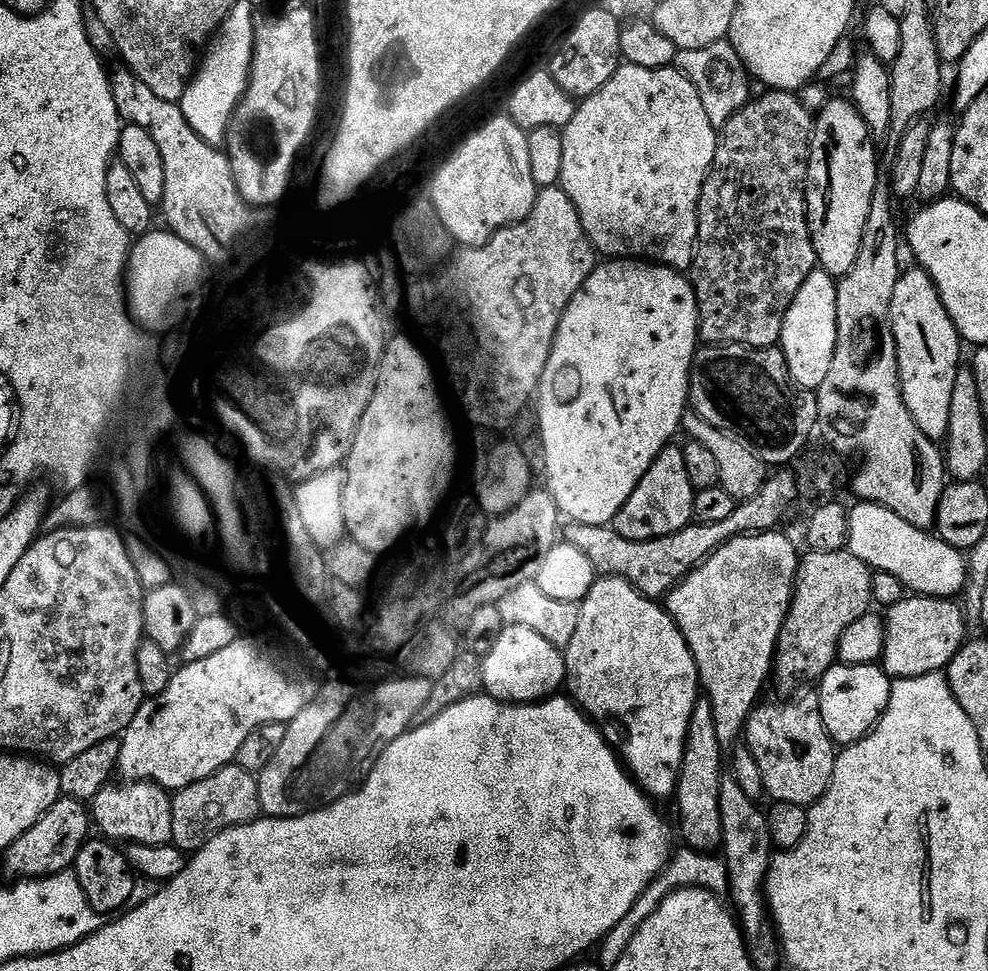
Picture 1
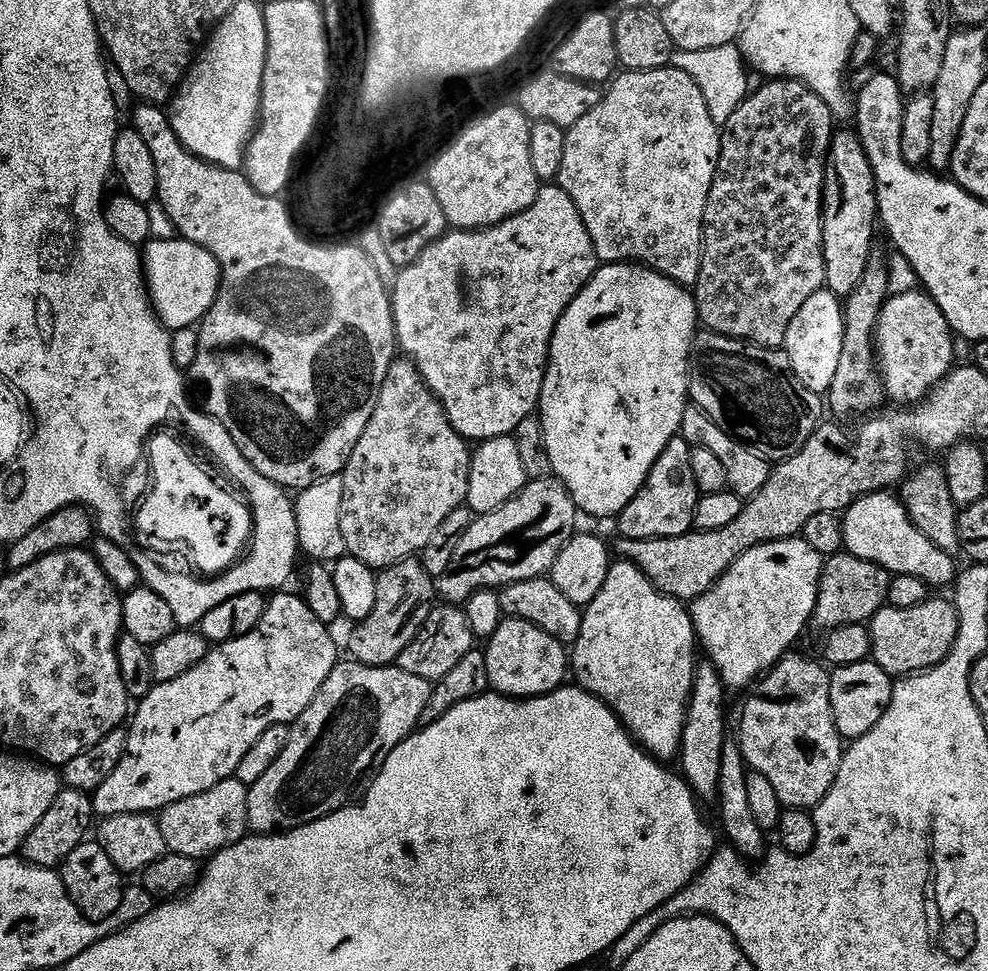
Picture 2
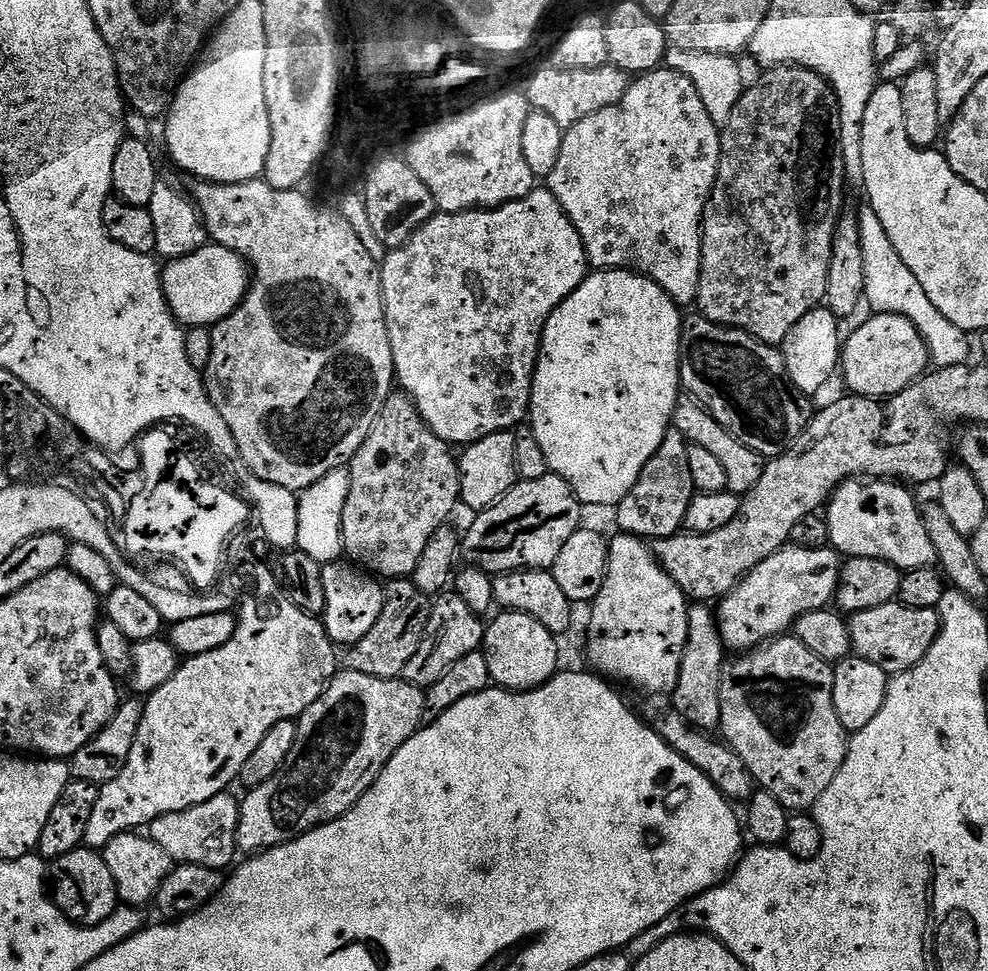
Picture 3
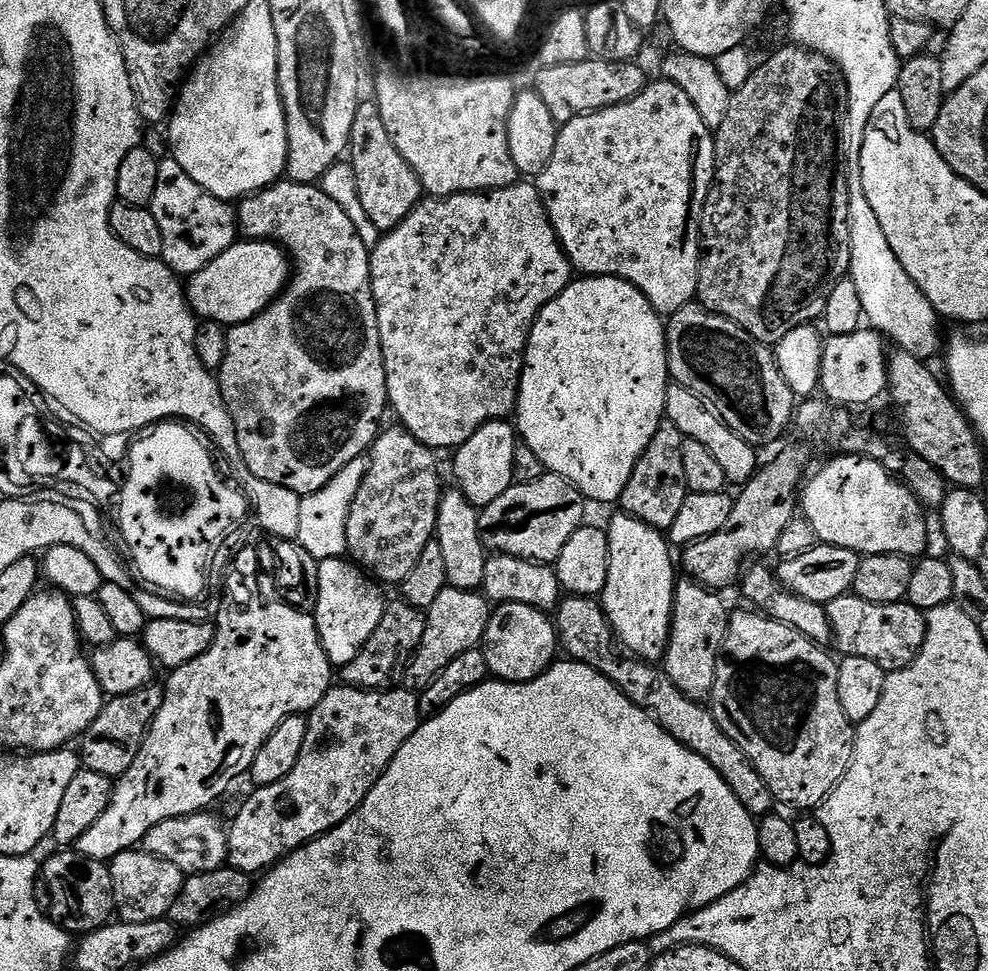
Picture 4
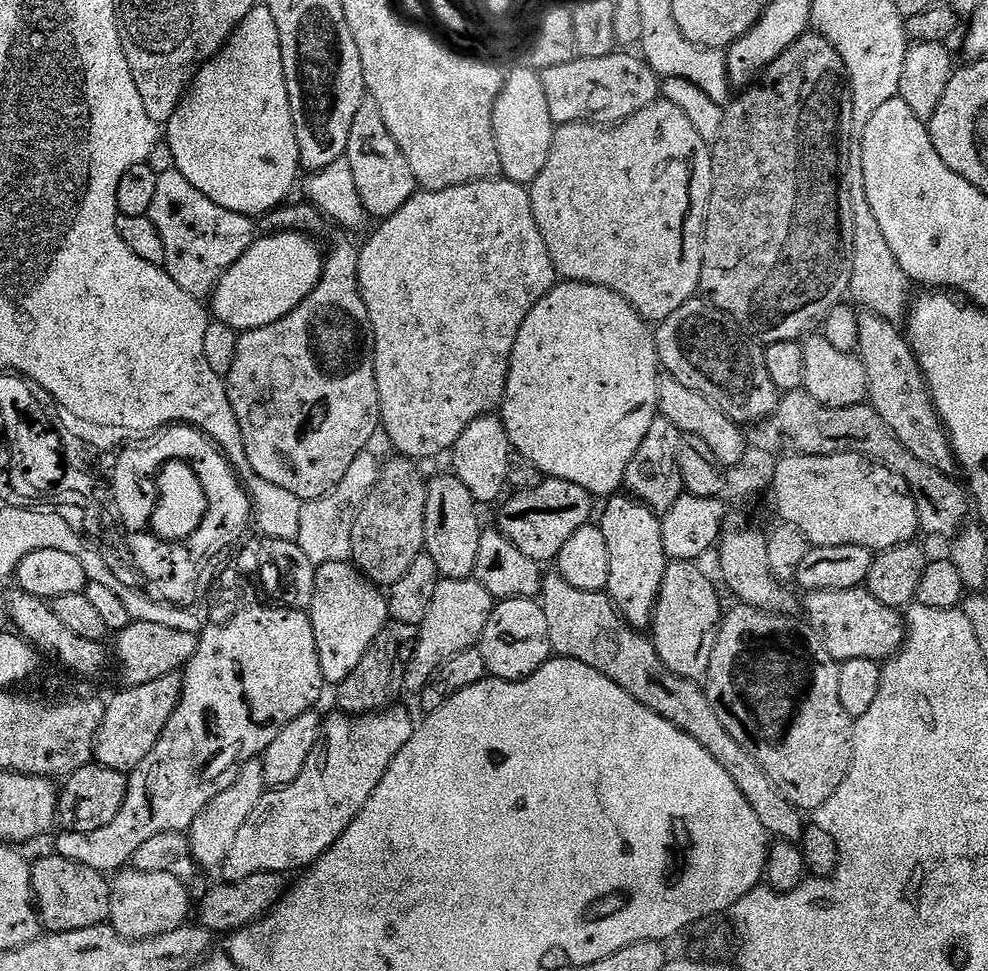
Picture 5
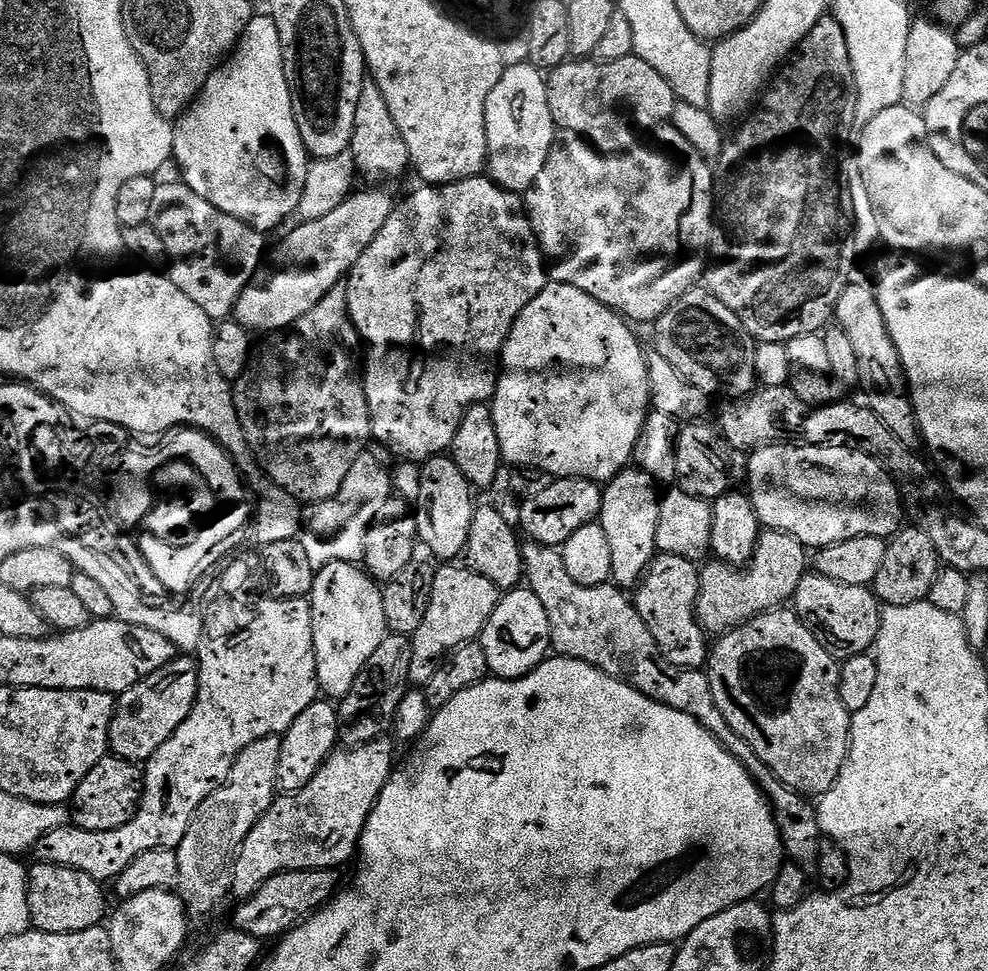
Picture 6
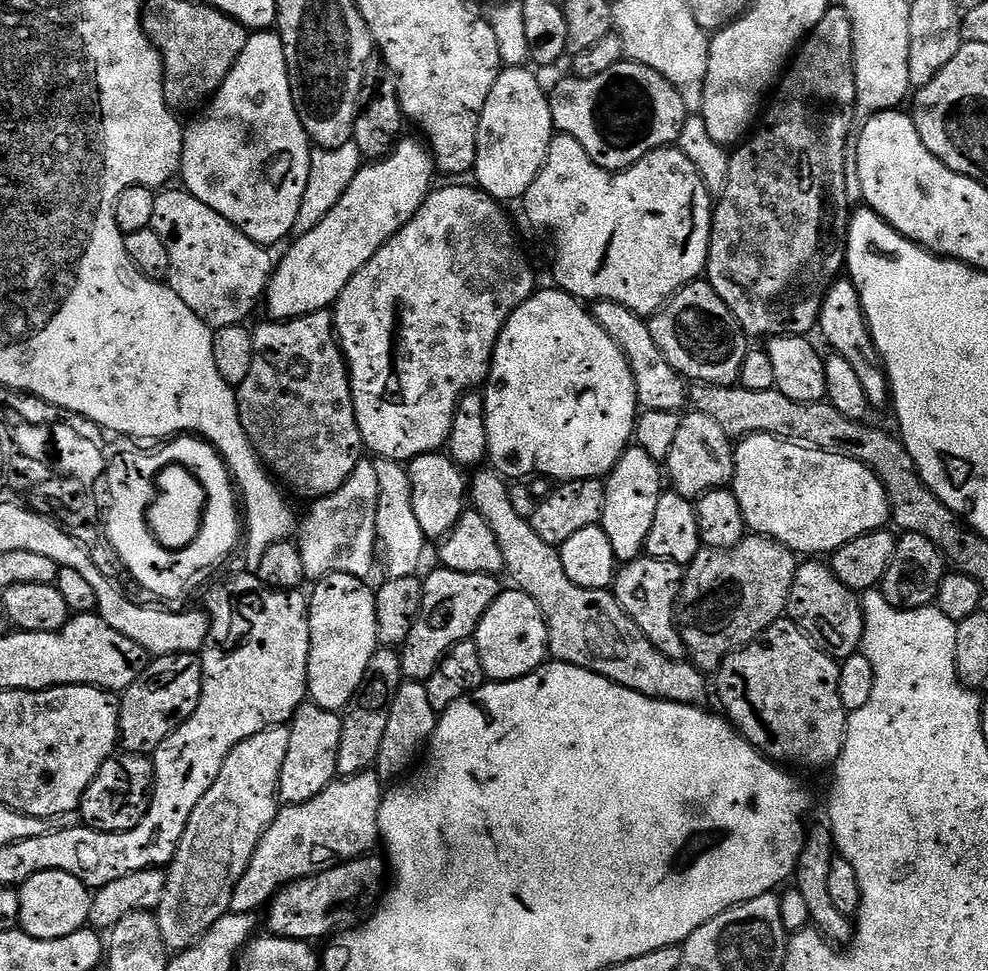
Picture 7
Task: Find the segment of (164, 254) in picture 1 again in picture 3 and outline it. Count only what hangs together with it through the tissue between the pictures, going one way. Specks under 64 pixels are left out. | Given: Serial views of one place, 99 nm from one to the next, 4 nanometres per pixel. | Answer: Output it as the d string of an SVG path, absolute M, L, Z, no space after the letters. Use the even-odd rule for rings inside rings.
M208 242L197 252L169 259L163 265L164 297L181 325L206 328L224 320L244 301L250 283L250 269L234 250Z

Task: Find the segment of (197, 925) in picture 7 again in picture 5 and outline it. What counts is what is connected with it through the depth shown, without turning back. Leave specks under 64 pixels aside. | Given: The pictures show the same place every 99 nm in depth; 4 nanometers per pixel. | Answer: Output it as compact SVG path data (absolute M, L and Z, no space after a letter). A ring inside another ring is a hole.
M260 758L246 762L238 778L234 778L234 783L226 786L226 790L222 790L218 798L210 798L210 802L202 806L202 814L194 818L186 835L192 847L192 857L201 869L219 869L223 865L226 854L230 854L230 846L234 846L234 841L238 838L238 830L242 830L242 825L246 818L250 818L254 806L258 806L258 802L264 797L266 785L262 774L263 765L263 759Z

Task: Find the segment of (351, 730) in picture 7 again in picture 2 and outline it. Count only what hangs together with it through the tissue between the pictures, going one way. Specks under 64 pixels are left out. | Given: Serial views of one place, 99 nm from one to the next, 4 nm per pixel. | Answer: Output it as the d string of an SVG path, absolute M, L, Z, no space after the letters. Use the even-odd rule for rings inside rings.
M416 558L383 569L376 577L376 586L374 610L370 610L370 614L353 627L356 629L348 640L348 652L355 663L371 668L387 668L395 665L402 650L414 642L426 618L430 618L432 609L437 607L438 593L436 580Z

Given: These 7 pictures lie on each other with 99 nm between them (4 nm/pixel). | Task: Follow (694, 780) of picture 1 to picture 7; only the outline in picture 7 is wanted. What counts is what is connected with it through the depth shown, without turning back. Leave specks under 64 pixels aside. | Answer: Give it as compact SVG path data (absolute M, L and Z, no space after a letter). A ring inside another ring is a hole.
M642 554L636 560L627 561L617 571L614 581L614 595L622 610L630 614L638 630L642 630L642 634L646 634L646 638L671 660L683 660L686 656L682 634L676 626L676 600L680 596L684 574L685 569L681 565Z

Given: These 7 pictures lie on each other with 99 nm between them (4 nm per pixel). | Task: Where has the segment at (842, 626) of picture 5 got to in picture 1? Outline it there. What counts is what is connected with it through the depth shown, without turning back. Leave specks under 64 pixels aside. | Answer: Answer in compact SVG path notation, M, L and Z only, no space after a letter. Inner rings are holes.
M919 594L909 595L902 602L898 602L893 608L886 612L886 646L884 647L884 659L882 667L887 676L893 681L909 680L910 678L922 678L926 674L944 672L948 663L964 648L969 639L968 623L969 617L965 609L956 605L957 601L943 596L921 596Z

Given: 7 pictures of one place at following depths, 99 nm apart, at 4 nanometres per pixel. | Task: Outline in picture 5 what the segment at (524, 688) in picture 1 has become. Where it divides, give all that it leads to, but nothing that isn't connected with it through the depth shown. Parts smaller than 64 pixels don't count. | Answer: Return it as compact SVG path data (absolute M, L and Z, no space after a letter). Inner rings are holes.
M502 600L493 607L490 622L482 630L479 645L482 658L486 658L488 676L497 680L525 680L534 674L553 655L550 646L550 630L546 627L546 614L536 600Z

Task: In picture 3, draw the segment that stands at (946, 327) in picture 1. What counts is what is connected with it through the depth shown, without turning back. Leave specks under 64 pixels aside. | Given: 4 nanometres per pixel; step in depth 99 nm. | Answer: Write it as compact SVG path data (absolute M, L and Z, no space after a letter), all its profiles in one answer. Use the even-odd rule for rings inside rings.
M881 312L869 315L869 317L865 324L858 325L849 336L847 333L843 341L839 371L842 376L844 372L844 384L848 387L845 389L857 396L873 398L896 396L902 390L911 388L921 376L929 371L928 347L922 334L918 334L916 327L906 318L898 314L882 314Z

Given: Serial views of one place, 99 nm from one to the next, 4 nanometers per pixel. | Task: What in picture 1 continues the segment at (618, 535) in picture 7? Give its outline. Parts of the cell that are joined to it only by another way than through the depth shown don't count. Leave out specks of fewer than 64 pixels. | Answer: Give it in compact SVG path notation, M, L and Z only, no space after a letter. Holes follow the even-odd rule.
M604 576L597 579L596 585L590 590L588 597L582 602L580 610L580 619L583 621L575 640L566 650L566 688L570 693L571 699L595 723L601 732L604 733L604 739L608 741L616 750L616 755L620 757L625 768L628 769L633 780L640 785L640 788L653 801L661 802L667 798L675 797L676 787L680 784L680 771L684 765L684 751L688 741L688 731L692 722L692 715L696 709L697 700L701 699L702 689L700 687L700 675L698 666L694 662L694 654L674 618L668 613L667 607L663 603L657 602L651 596L644 596L630 582L623 580L621 576Z

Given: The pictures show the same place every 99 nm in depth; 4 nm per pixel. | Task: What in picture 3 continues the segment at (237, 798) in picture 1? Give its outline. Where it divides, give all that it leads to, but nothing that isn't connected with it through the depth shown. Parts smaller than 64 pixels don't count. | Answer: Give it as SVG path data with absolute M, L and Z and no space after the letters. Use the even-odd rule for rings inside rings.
M219 792L198 806L190 806L174 814L162 814L162 818L147 825L146 832L154 842L158 842L158 846L162 846L162 850L166 850L166 854L170 854L176 864L197 864L224 870L228 863L231 865L237 859L236 835L239 825L240 800L228 792Z

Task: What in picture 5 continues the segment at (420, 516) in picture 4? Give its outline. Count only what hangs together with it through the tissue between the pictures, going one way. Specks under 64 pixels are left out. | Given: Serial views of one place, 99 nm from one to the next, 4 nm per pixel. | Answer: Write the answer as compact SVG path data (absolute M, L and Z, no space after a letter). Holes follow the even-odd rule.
M411 458L395 459L381 467L374 490L370 490L366 502L358 510L352 535L351 563L384 590L391 588L398 578L403 578L414 558L424 551L426 476L416 469L419 468L417 461Z

